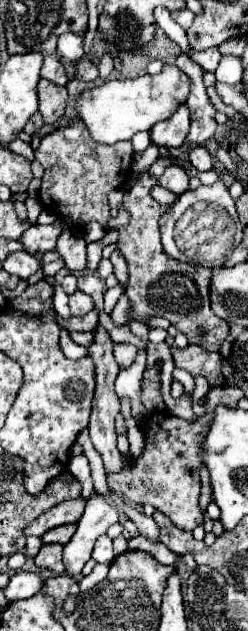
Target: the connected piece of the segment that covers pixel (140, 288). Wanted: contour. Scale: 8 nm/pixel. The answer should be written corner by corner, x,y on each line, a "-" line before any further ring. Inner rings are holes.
145,174
139,182
135,182
123,200
125,210
129,212
129,224
119,226
119,240
117,248
127,260
129,266
129,286
127,296
133,302
135,318
151,318
161,316
167,318
177,330
185,332
189,338
189,344
197,344
205,350
219,352
223,340
229,336
231,326
217,318
209,306
209,278
211,268
197,266
197,264
185,264
169,258
161,250
161,238
159,238
159,218
165,214
165,210
171,208
171,204
159,204
151,198
149,190
155,186
157,180
-
197,328
205,328
207,334
199,336

